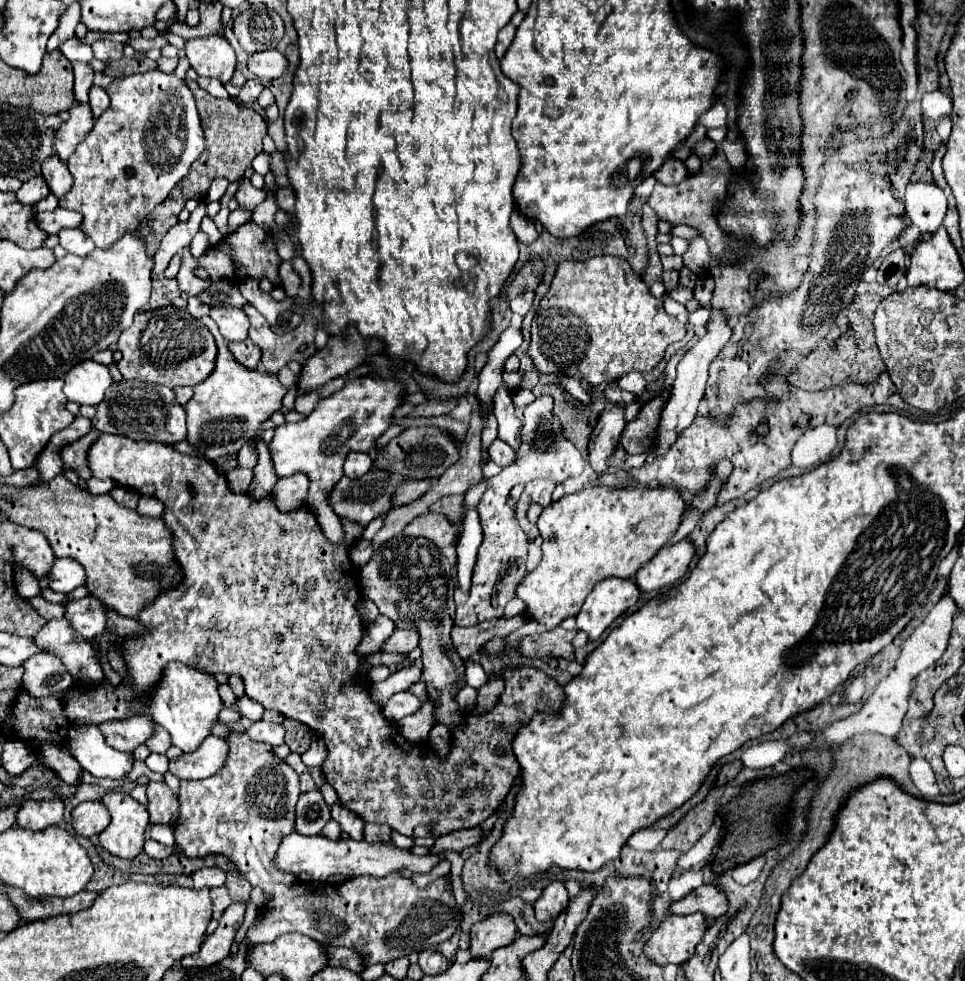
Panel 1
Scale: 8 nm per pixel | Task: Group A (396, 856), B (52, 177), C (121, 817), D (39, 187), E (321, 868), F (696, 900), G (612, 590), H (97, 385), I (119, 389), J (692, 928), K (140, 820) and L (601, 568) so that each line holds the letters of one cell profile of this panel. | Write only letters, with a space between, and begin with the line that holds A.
A E
B
C K
D
F
G
H
I
J
L

